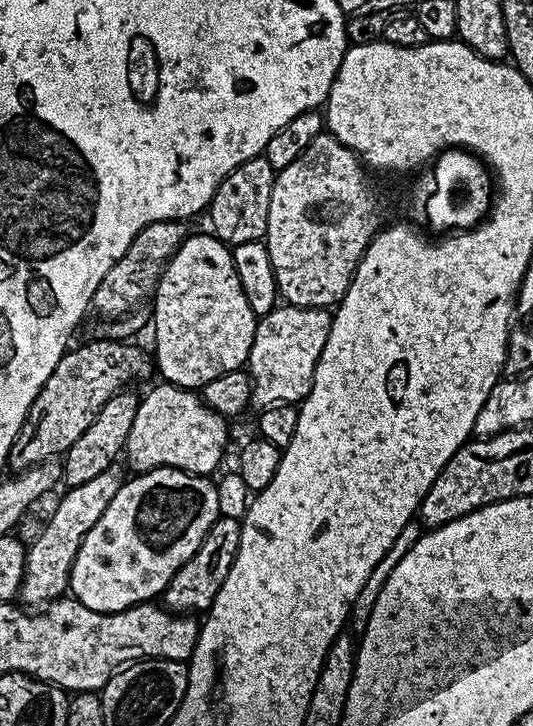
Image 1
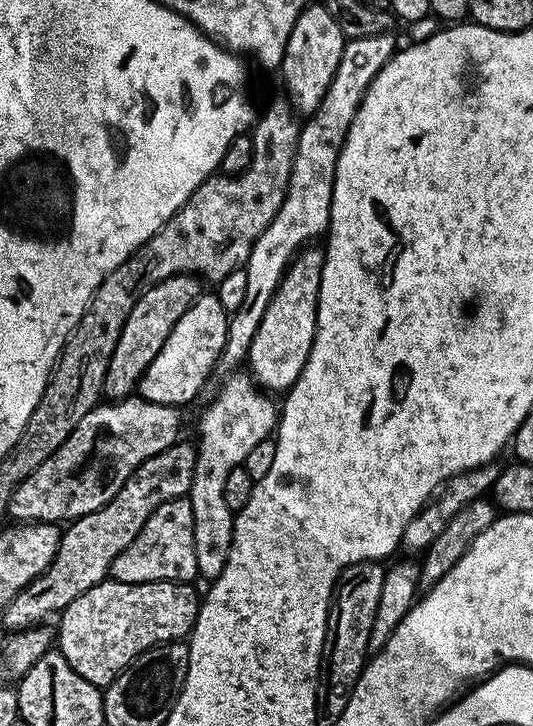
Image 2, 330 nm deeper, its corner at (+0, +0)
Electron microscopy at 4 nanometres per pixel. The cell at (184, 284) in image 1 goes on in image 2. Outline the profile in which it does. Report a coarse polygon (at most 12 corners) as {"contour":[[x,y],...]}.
{"contour":[[201,294],[138,385],[185,406],[216,371],[229,313]]}

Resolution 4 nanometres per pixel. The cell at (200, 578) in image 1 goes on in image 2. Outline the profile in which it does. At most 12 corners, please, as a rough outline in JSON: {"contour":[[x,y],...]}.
{"contour":[[106,578],[59,613],[58,651],[103,690],[183,641],[201,593]]}

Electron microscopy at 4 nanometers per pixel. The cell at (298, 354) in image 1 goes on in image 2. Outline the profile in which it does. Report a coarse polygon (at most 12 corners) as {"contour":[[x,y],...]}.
{"contour":[[237,370],[200,416],[190,493],[199,579],[222,574],[226,477],[278,427],[277,401]]}

